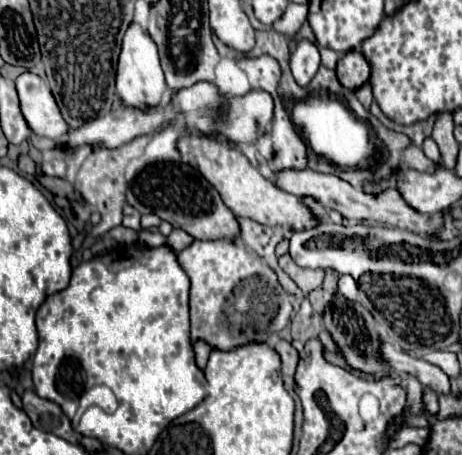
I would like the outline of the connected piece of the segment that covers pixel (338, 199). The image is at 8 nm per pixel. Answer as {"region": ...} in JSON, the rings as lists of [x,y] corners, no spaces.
{"region":[[[282,169],[276,173],[274,183],[276,183],[276,187],[280,187],[280,189],[284,189],[296,197],[312,197],[326,211],[338,211],[348,221],[360,221],[360,219],[380,221],[380,223],[388,223],[388,225],[398,227],[398,229],[408,229],[408,231],[418,233],[422,237],[434,237],[434,233],[442,227],[442,215],[440,213],[420,217],[420,213],[416,213],[414,209],[408,209],[408,205],[404,205],[404,201],[400,201],[400,193],[396,193],[396,189],[386,189],[378,197],[372,197],[364,191],[354,189],[350,183],[338,179],[336,175],[318,173],[312,169]]]}

